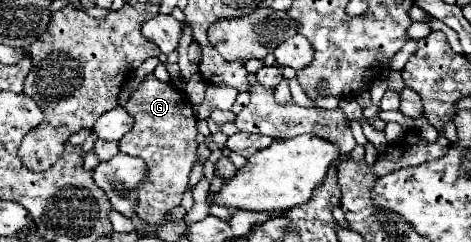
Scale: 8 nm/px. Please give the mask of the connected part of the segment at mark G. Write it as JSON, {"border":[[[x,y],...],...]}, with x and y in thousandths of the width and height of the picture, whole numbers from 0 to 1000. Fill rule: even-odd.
{"border":[[[314,306],[297,355],[276,388],[263,455],[280,471],[285,521],[263,570],[255,570],[251,612],[263,636],[293,645],[310,669],[310,736],[289,769],[289,884],[318,926],[348,926],[352,876],[382,843],[386,793],[399,769],[399,719],[416,669],[416,471],[408,430],[399,430],[395,388],[374,372],[361,339],[331,331]]]}

